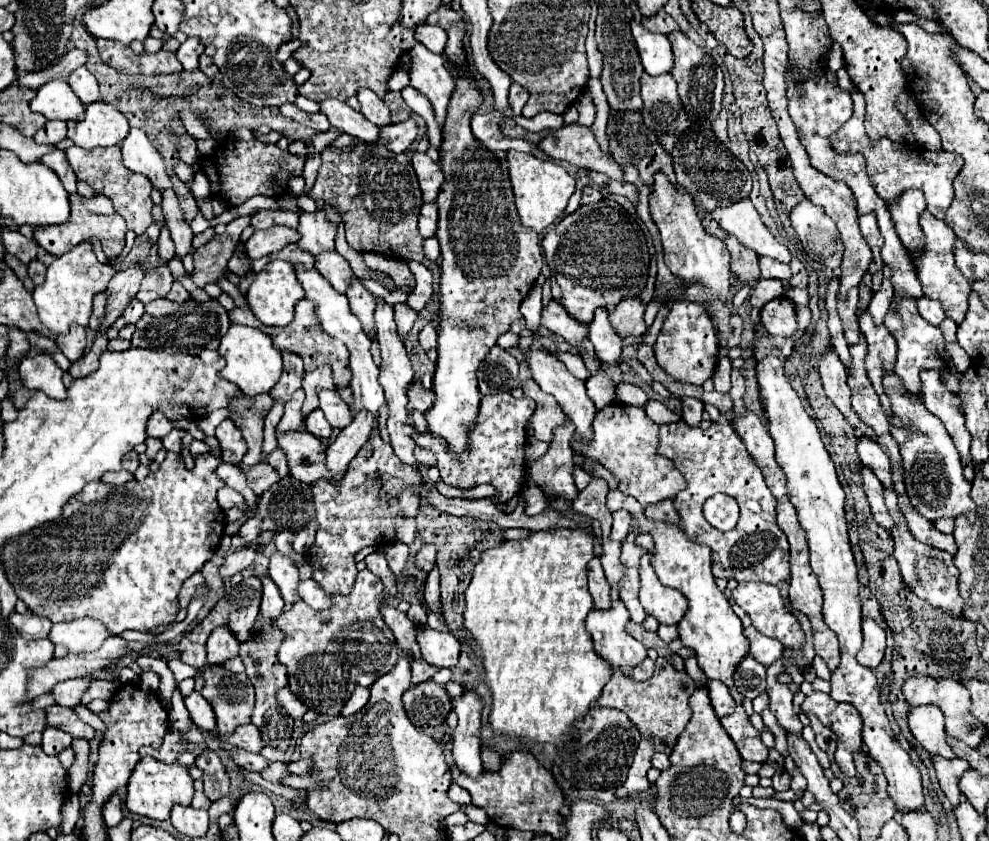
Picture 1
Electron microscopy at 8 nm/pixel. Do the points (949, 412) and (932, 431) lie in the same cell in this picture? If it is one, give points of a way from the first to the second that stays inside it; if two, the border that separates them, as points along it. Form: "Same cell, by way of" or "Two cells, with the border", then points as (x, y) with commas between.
Two cells, with the border (922, 401), (925, 408), (934, 417), (937, 417), (938, 421), (942, 422), (942, 425), (945, 425), (959, 453), (966, 481), (972, 483)

